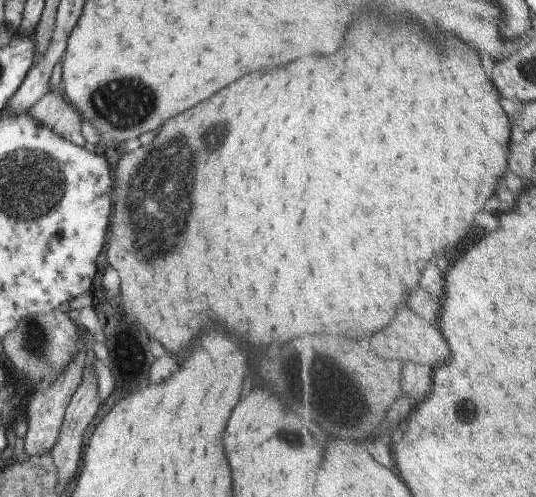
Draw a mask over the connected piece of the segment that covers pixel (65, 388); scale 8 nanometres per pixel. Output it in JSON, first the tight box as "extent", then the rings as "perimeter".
{"extent":[23,324,85,456],"perimeter":[[[75,324],[75,334],[77,334],[77,352],[73,356],[73,360],[67,364],[67,368],[55,378],[55,382],[51,382],[49,386],[43,386],[41,390],[33,390],[31,394],[28,394],[27,404],[25,404],[25,419],[27,421],[27,433],[23,438],[23,451],[28,456],[41,456],[41,454],[51,454],[51,448],[57,440],[57,434],[59,433],[59,426],[61,426],[61,420],[63,414],[73,392],[75,392],[75,384],[79,386],[81,382],[81,376],[83,376],[83,364],[85,364],[85,326],[82,324]]]}

